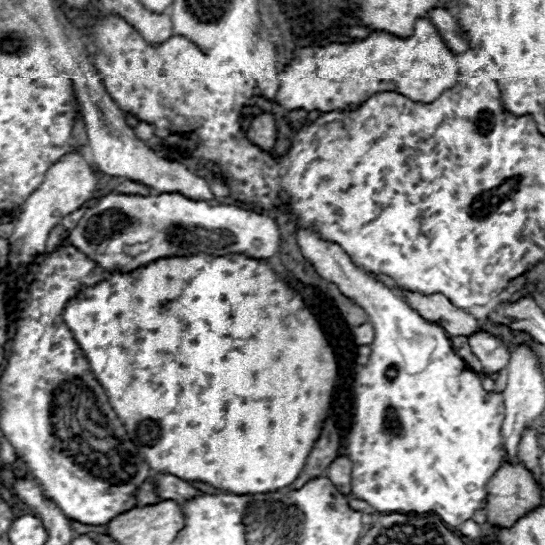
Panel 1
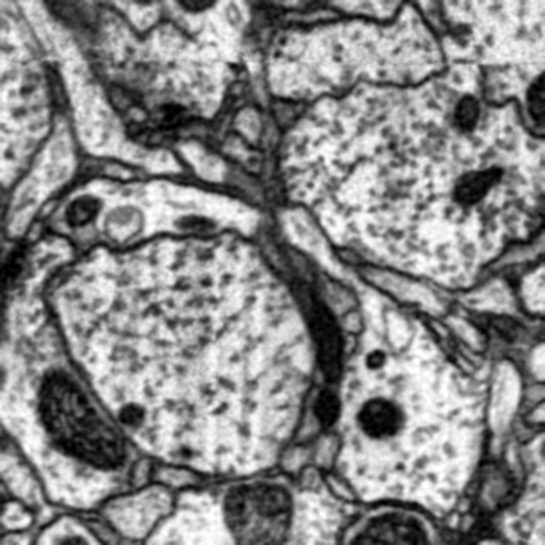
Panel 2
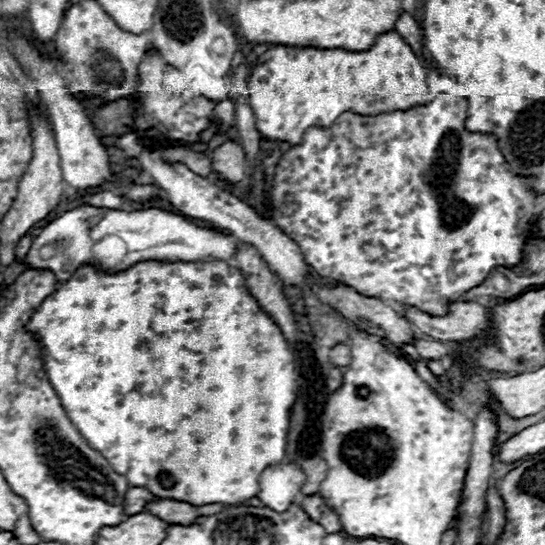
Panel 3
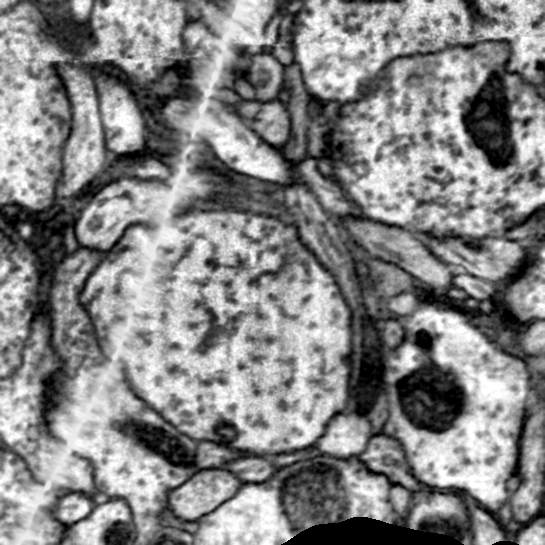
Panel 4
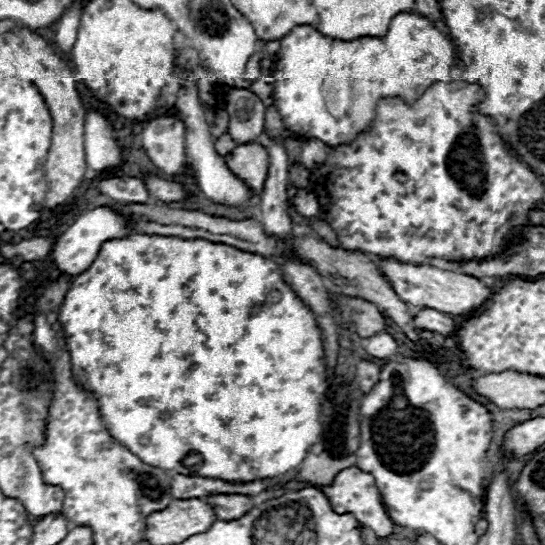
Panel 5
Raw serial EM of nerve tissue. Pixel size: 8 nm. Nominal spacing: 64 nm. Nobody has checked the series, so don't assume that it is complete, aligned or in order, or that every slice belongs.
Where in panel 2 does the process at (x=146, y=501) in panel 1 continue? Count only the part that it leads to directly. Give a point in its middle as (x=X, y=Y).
(x=140, y=475)

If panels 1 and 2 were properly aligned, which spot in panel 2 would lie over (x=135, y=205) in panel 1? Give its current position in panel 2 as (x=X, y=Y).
(x=121, y=188)

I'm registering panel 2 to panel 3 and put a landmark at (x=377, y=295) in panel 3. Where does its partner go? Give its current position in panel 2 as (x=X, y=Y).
(x=392, y=265)

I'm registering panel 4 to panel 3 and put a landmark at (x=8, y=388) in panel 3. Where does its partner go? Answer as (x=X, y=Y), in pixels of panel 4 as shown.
(x=63, y=360)

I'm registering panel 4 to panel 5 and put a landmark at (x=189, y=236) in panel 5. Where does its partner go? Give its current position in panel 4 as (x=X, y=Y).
(x=212, y=204)

